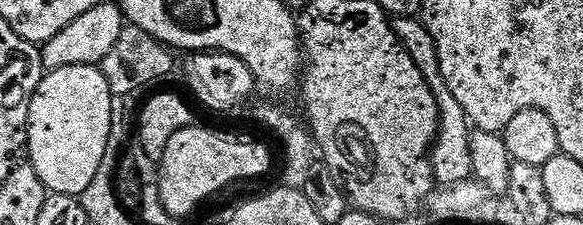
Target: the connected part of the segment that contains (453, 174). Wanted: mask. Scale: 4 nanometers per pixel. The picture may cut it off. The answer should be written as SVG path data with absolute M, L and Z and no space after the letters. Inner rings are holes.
M396 16L392 20L394 33L406 52L416 62L416 66L422 72L422 77L428 82L432 94L438 100L438 139L434 141L434 147L429 155L430 165L434 170L435 181L439 185L453 186L462 181L469 181L472 176L472 146L470 145L470 135L472 125L466 119L466 111L456 102L456 97L452 90L444 82L444 74L440 74L440 58L436 54L436 42L432 34L422 25L421 19L413 16Z

